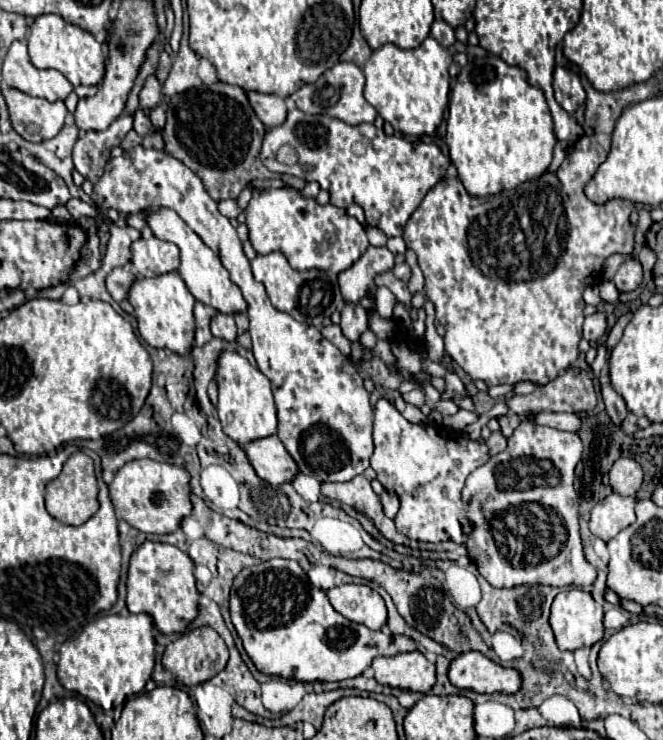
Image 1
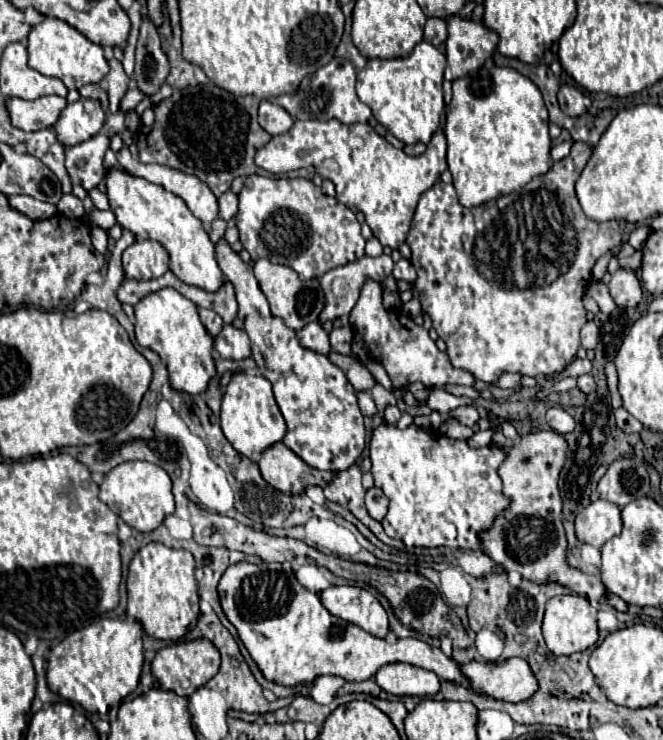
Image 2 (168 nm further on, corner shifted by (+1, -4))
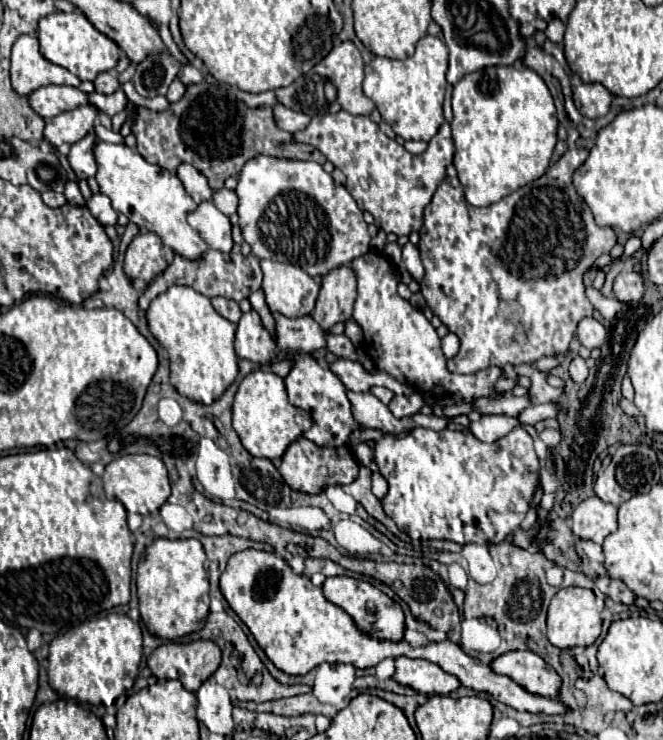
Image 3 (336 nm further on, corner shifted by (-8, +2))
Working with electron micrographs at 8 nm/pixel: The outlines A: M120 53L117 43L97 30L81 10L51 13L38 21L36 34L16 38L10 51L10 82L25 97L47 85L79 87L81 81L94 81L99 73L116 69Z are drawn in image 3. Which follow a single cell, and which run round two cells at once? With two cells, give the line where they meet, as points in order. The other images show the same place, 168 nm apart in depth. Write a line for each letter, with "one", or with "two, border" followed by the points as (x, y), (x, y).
A: two, border (36, 34), (39, 51), (46, 58), (66, 68), (81, 80)

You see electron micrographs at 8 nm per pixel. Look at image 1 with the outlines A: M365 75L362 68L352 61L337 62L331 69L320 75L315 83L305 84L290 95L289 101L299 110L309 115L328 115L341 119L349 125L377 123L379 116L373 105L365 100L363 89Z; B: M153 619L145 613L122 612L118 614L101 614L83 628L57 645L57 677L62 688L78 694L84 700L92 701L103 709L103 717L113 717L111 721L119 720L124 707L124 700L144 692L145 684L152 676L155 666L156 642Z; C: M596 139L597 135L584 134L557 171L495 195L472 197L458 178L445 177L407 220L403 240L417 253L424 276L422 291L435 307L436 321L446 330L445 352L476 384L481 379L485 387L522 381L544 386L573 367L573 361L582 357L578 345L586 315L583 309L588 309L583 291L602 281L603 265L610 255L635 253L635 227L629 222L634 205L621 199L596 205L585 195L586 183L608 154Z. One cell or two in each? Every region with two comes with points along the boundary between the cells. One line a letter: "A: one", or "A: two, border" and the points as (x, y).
A: one
B: one
C: one

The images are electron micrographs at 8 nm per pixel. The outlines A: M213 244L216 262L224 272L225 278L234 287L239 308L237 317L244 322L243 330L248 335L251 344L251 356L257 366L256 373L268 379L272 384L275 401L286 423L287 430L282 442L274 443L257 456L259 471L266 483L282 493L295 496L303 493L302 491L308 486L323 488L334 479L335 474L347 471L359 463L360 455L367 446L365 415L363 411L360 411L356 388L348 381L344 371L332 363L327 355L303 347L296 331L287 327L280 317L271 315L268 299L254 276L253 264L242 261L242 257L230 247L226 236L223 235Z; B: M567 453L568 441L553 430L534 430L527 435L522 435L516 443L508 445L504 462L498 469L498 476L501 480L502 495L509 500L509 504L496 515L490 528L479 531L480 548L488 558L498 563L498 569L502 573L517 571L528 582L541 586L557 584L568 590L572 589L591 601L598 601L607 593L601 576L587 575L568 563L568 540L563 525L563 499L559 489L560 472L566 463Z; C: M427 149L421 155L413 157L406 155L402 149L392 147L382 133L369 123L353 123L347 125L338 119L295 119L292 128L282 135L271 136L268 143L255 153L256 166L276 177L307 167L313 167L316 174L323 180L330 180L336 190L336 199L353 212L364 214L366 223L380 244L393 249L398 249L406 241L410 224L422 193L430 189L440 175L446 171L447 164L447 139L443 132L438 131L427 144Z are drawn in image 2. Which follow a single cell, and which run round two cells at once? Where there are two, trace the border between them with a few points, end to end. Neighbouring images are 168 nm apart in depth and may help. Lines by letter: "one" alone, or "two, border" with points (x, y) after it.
A: two, border (281, 442), (310, 466), (320, 470), (330, 470), (334, 474)
B: one
C: one

